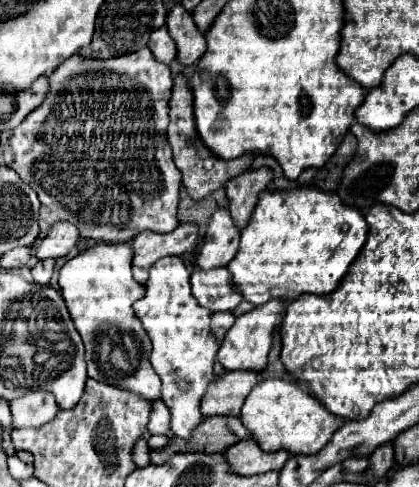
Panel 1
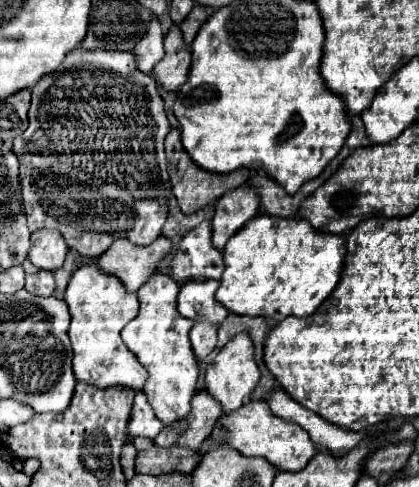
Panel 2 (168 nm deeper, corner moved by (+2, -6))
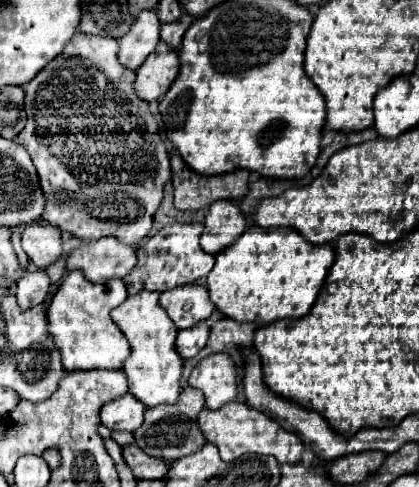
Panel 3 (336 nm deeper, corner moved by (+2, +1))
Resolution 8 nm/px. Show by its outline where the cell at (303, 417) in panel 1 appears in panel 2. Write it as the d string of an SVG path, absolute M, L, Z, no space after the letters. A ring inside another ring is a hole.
M264 399L248 401L240 409L232 411L232 413L224 413L218 423L222 423L228 429L230 447L240 451L242 455L264 457L280 471L300 471L302 467L306 467L306 463L316 453L316 447L314 447L310 435L306 435L306 431L302 431L302 427L298 427L298 423L278 419L278 415L274 415L270 411L270 407L268 407L268 403L264 403Z

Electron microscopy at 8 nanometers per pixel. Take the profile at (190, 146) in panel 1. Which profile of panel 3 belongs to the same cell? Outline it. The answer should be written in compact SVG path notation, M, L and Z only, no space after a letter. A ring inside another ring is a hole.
M178 154L170 158L170 168L174 184L174 206L178 210L208 208L216 200L236 200L244 198L248 192L250 172L246 170L218 176L200 176L192 172Z

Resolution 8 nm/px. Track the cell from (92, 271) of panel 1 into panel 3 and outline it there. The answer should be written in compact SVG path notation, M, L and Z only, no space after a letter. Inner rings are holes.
M68 272L48 306L48 332L54 346L62 354L62 366L68 372L74 370L120 370L130 354L130 346L122 332L112 322L110 312L128 298L126 284L122 280L110 280L106 284L94 284L82 276L82 272Z

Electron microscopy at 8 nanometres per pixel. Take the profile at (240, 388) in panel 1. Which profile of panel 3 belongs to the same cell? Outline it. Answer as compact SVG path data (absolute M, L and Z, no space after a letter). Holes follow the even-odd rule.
M184 388L178 398L178 404L160 404L154 408L146 408L144 424L134 432L134 442L148 456L156 456L166 462L188 456L188 454L196 452L198 448L202 448L202 444L204 444L204 436L200 434L198 424L196 424L196 416L200 414L200 410L204 410L202 392L194 390L194 388Z

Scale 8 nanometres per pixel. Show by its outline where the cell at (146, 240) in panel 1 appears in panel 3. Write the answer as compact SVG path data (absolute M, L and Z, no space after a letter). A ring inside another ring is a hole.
M110 238L98 242L82 242L70 252L66 270L80 270L90 282L106 282L112 278L124 278L136 264L136 252Z

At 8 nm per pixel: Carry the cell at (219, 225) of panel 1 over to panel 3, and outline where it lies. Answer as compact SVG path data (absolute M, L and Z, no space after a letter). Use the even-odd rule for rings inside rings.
M172 224L164 226L154 236L146 238L138 248L138 262L130 276L124 276L128 296L134 296L142 290L164 292L178 286L194 284L198 278L208 276L214 266L214 256L200 250L200 236L204 232L202 224Z

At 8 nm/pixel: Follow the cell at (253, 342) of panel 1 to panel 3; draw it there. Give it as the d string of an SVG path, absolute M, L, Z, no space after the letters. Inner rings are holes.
M212 354L198 362L188 384L202 390L208 410L218 410L226 402L236 400L236 366L228 354Z

